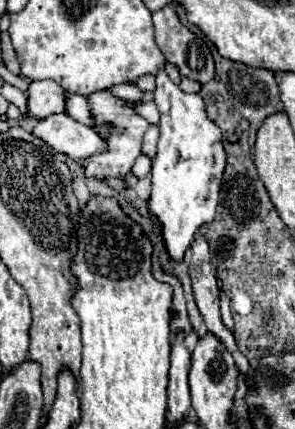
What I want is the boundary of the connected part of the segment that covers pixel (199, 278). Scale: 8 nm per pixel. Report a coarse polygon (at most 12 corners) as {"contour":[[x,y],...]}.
{"contour":[[203,236],[191,246],[189,278],[205,326],[247,376],[249,362],[221,320],[215,266]]}

